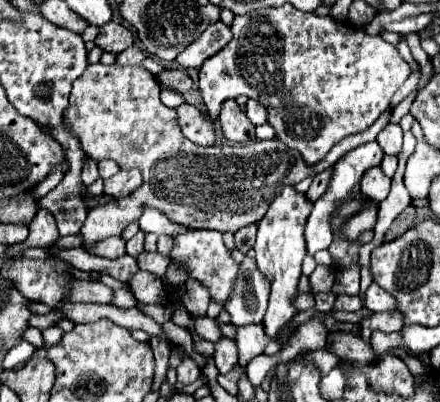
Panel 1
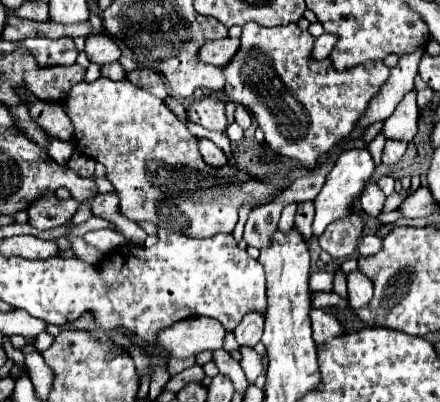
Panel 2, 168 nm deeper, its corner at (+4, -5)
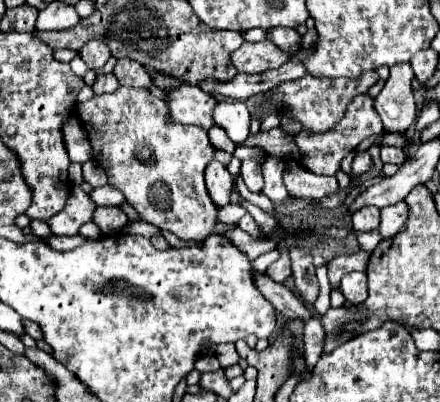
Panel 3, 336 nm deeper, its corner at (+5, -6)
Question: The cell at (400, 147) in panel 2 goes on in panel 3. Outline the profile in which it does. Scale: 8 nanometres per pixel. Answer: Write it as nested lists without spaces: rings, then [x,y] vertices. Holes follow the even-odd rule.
[[[382,147],[380,151],[382,151],[382,161],[384,163],[396,163],[396,165],[404,163],[402,149],[398,149],[398,147]]]

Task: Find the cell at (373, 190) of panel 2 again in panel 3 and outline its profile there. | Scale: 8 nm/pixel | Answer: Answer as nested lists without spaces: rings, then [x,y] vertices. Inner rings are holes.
[[[362,207],[352,215],[352,227],[356,231],[370,231],[380,225],[380,209],[378,207]]]

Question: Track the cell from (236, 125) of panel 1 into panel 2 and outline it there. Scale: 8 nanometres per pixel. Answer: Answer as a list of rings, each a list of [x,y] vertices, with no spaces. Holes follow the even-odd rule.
[[[205,96],[201,100],[195,100],[193,104],[187,106],[187,120],[195,122],[203,128],[225,132],[225,128],[227,128],[225,102],[217,96]]]

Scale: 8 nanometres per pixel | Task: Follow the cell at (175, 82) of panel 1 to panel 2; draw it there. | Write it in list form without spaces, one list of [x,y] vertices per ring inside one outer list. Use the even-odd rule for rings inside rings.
[[[137,68],[137,70],[131,70],[131,72],[125,74],[125,78],[127,78],[129,82],[133,82],[135,86],[139,86],[139,88],[151,92],[153,96],[161,98],[161,100],[167,98],[167,88],[165,88],[163,78],[161,78],[157,72],[149,70],[149,68]]]

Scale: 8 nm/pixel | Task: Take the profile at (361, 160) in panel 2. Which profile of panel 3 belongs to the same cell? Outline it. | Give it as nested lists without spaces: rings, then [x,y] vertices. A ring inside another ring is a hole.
[[[368,151],[356,153],[356,157],[354,157],[354,161],[352,161],[352,175],[358,177],[358,175],[370,171],[370,169],[372,169],[372,159],[370,159]]]

